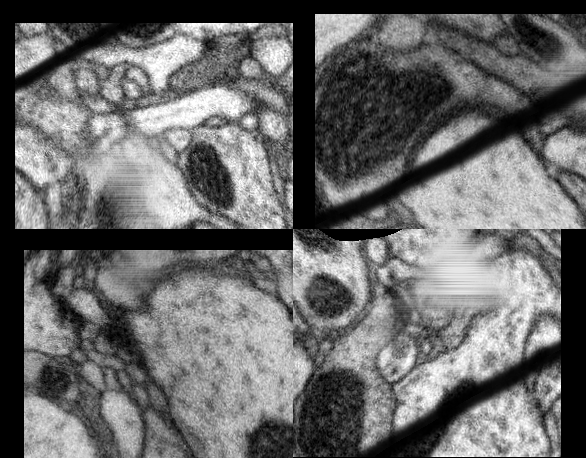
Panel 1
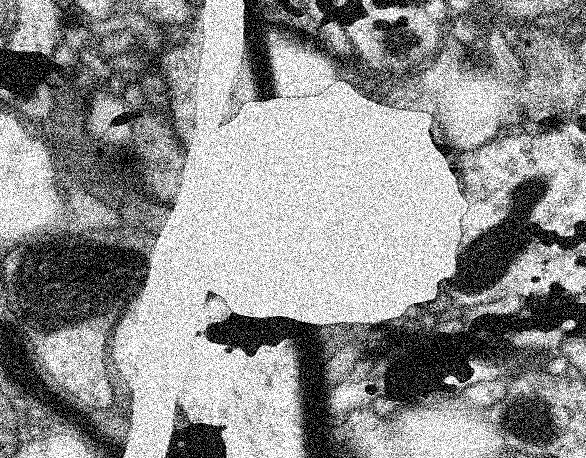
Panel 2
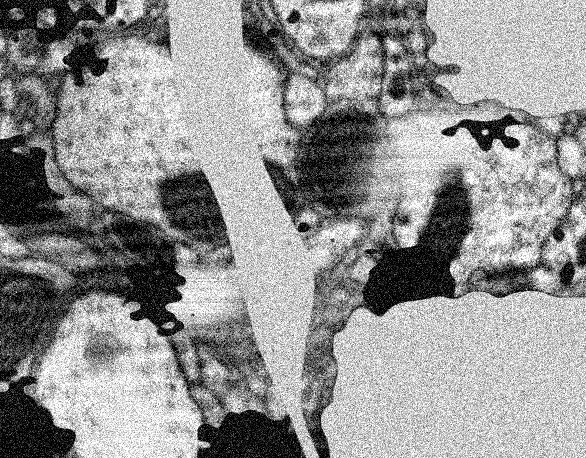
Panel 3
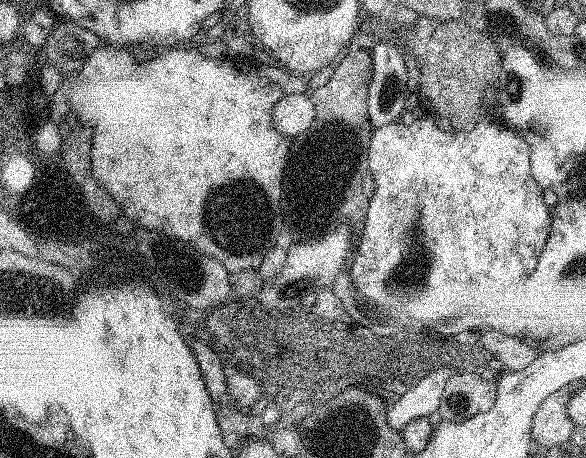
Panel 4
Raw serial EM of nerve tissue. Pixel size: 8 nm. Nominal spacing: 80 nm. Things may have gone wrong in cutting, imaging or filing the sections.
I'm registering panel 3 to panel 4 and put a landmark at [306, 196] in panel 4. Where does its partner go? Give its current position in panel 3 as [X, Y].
[330, 173]

